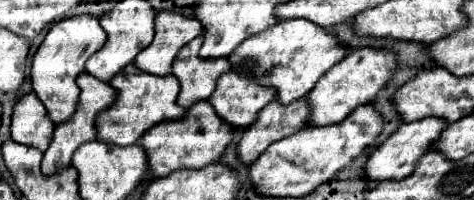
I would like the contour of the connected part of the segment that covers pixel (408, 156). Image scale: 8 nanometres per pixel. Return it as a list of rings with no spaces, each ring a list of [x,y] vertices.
[[[423,118],[417,122],[401,124],[393,136],[389,136],[377,150],[373,150],[373,154],[369,156],[369,160],[365,164],[365,178],[367,180],[403,180],[405,176],[409,176],[415,170],[415,164],[429,150],[433,150],[435,142],[439,140],[445,126],[447,126],[447,122],[439,120],[439,118]]]

